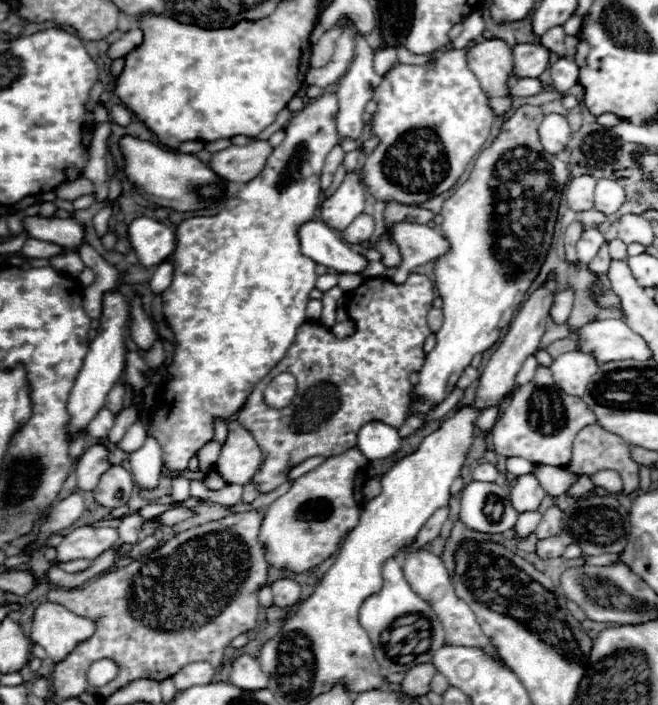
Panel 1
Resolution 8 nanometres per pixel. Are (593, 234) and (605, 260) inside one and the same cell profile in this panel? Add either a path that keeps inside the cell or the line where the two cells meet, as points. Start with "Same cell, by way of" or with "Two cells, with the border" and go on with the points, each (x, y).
Two cells, with the border (586, 267), (589, 265), (589, 262), (591, 262), (591, 260), (595, 258), (597, 252), (600, 250), (600, 247), (607, 242)

